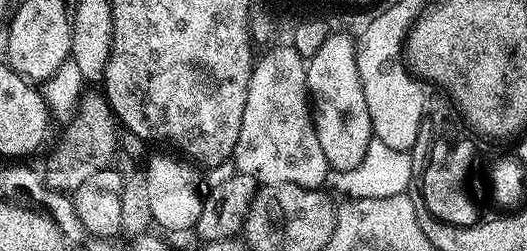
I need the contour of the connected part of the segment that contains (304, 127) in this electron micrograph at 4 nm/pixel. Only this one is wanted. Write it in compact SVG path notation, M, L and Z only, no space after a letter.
M285 44L269 53L262 59L261 57L254 63L251 82L248 83L247 103L243 110L243 125L240 126L239 140L236 142L233 151L233 165L237 172L253 176L260 185L266 184L291 184L299 185L304 188L321 188L327 181L331 171L327 158L323 155L323 146L319 143L317 131L314 128L312 105L308 97L308 88L306 86L306 61L297 53L291 44Z

